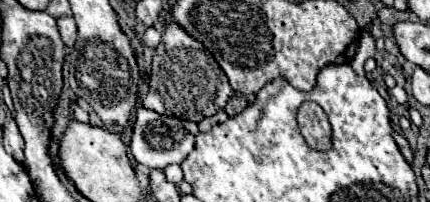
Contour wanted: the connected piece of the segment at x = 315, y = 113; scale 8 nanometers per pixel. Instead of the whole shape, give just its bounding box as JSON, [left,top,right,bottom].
[297,101,331,151]

